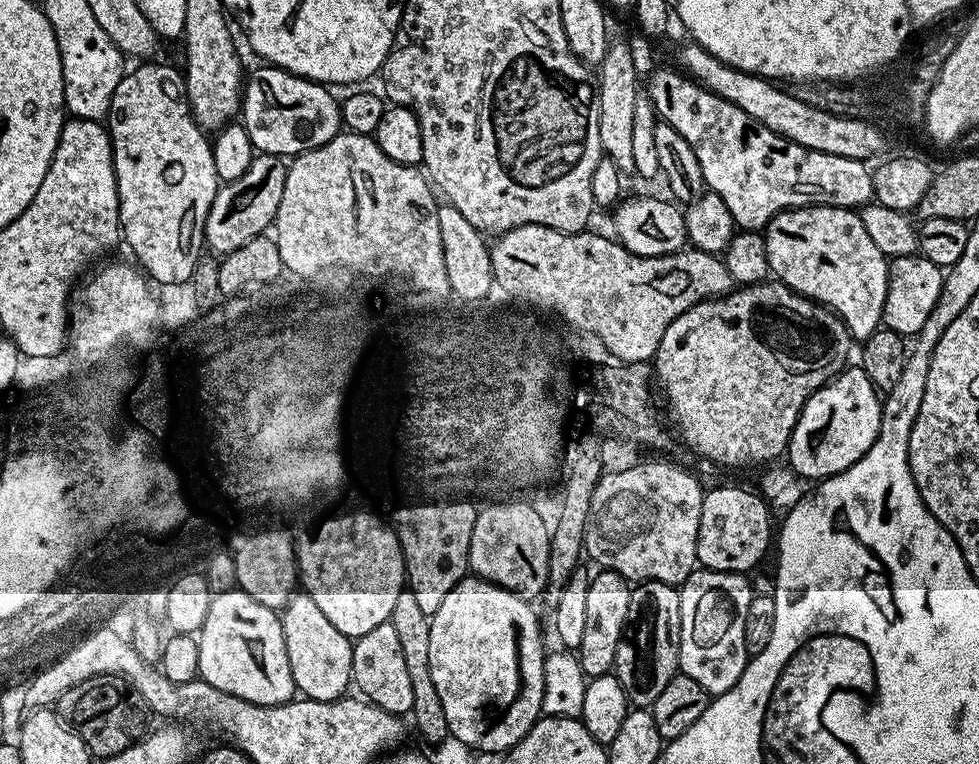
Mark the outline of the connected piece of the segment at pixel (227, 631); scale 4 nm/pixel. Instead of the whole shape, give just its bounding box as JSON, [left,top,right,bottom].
[198,590,297,708]

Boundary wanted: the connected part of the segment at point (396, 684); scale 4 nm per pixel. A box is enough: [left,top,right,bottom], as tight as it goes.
[352,622,414,717]

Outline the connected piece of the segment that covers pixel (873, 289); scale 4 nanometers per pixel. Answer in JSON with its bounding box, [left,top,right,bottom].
[765,205,888,341]

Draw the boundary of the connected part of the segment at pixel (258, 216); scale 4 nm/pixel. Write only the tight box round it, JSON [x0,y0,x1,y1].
[204,154,287,254]

